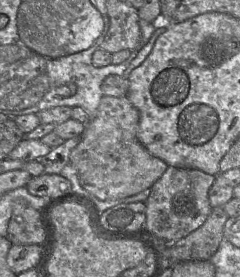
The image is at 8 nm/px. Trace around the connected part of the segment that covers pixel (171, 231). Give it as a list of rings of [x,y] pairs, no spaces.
[[[168,166],[164,174],[150,188],[145,203],[145,227],[148,232],[167,242],[175,242],[200,227],[212,211],[209,190],[215,180],[216,176],[198,169]]]

